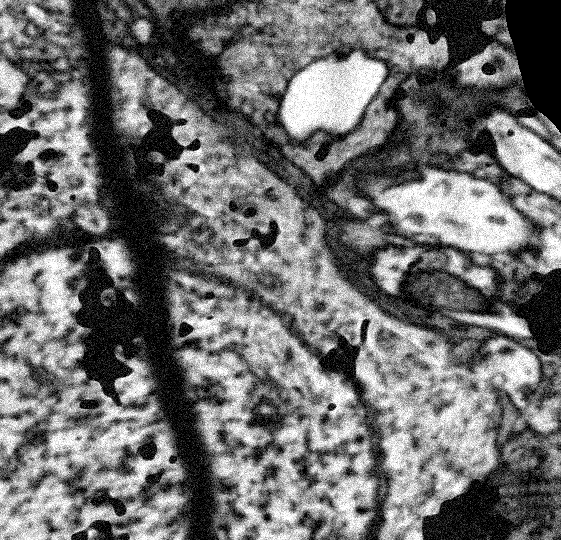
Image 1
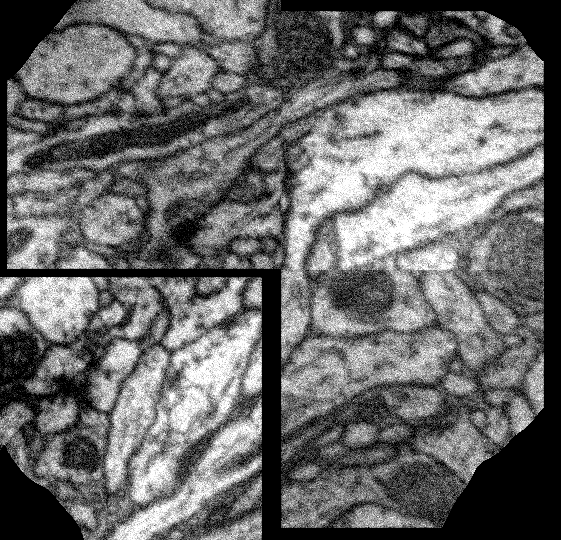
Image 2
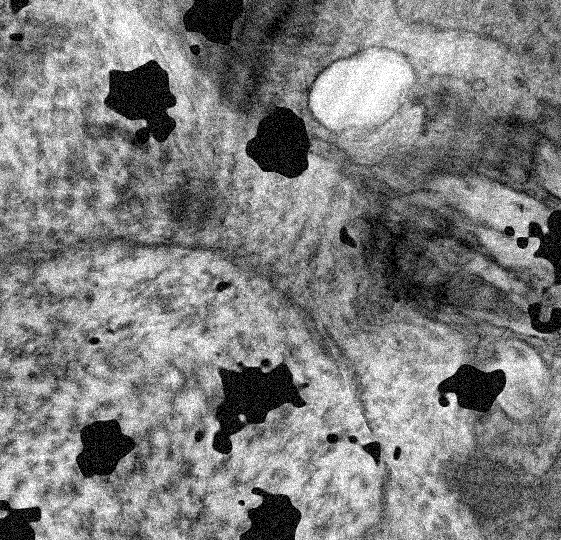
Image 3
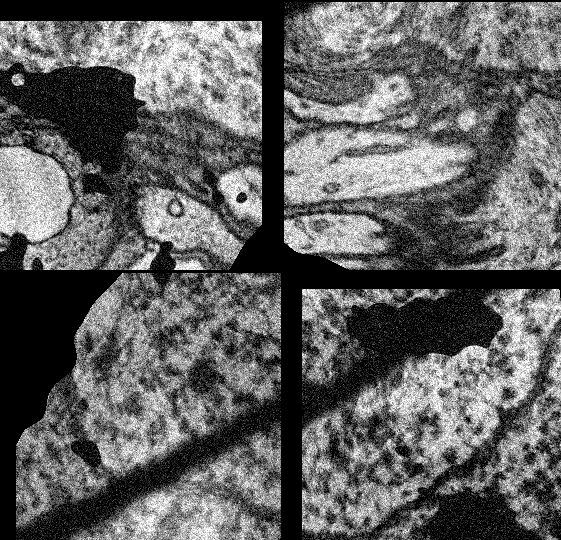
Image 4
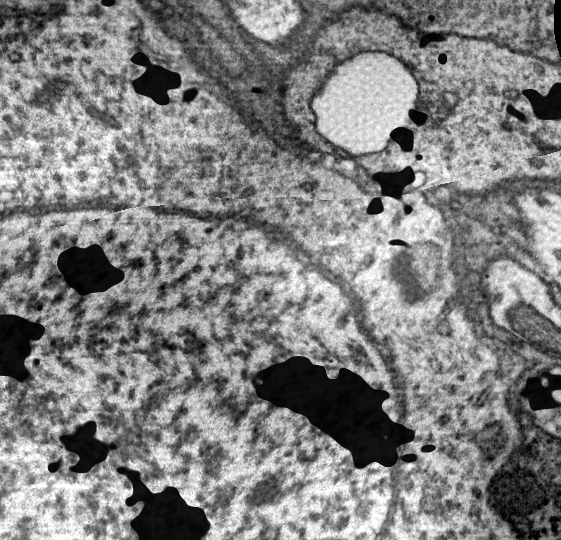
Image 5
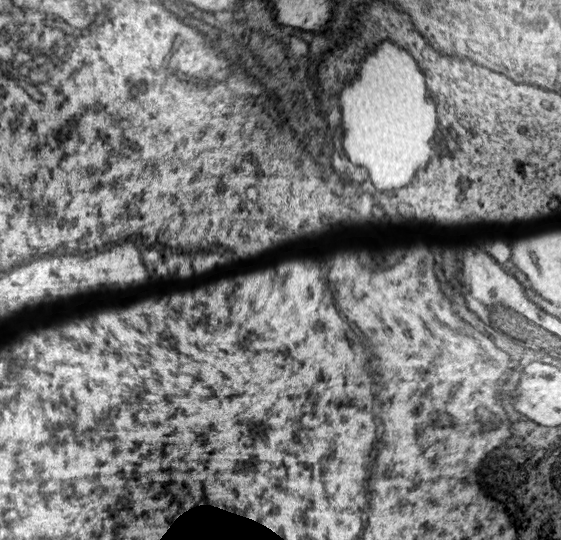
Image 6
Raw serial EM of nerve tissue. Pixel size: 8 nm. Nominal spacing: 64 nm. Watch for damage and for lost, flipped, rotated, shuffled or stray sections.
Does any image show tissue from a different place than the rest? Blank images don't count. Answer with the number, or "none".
2

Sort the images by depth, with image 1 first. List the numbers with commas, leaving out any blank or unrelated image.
1, 3, 4, 5, 6

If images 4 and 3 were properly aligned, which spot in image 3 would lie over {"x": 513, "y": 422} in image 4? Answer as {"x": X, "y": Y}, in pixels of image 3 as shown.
{"x": 53, "y": 240}

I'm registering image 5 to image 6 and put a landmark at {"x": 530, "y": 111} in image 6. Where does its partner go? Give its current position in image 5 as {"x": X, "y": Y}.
{"x": 517, "y": 73}

